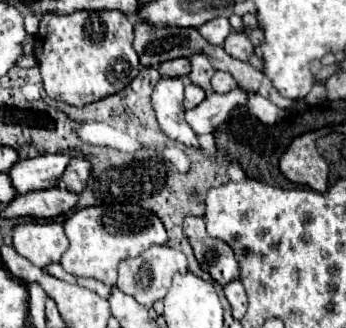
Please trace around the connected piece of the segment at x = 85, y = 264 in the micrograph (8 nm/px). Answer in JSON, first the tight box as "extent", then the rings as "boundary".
{"extent":[61,205,167,287],"boundary":[[[141,205],[131,215],[123,215],[107,207],[85,207],[81,211],[75,211],[67,221],[65,221],[65,235],[69,239],[69,249],[61,257],[63,269],[71,275],[97,279],[111,287],[117,281],[119,261],[137,257],[151,245],[167,243],[167,231],[161,219],[149,209],[143,209]]]}

